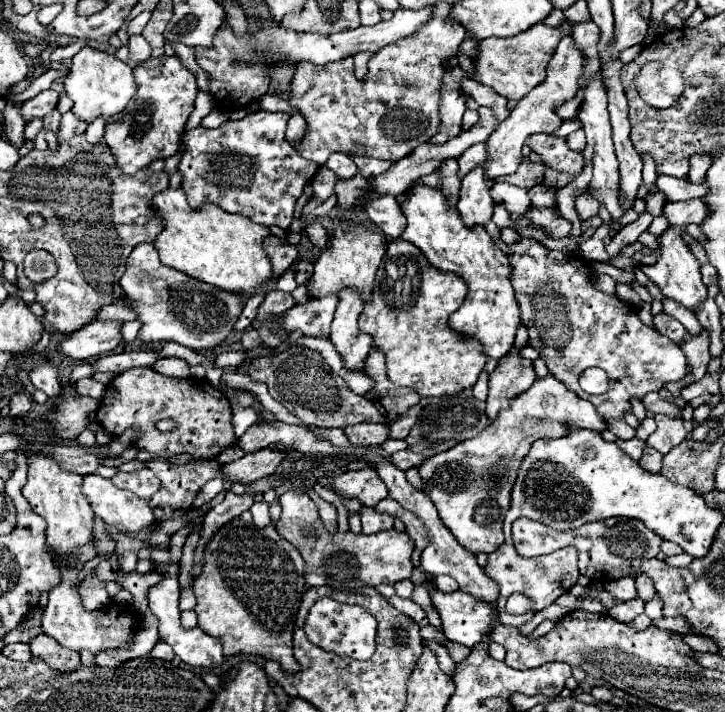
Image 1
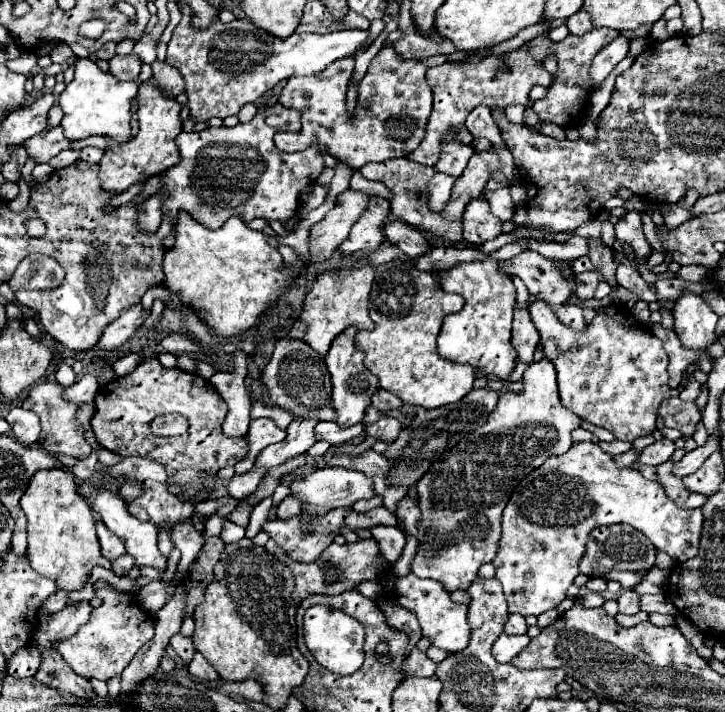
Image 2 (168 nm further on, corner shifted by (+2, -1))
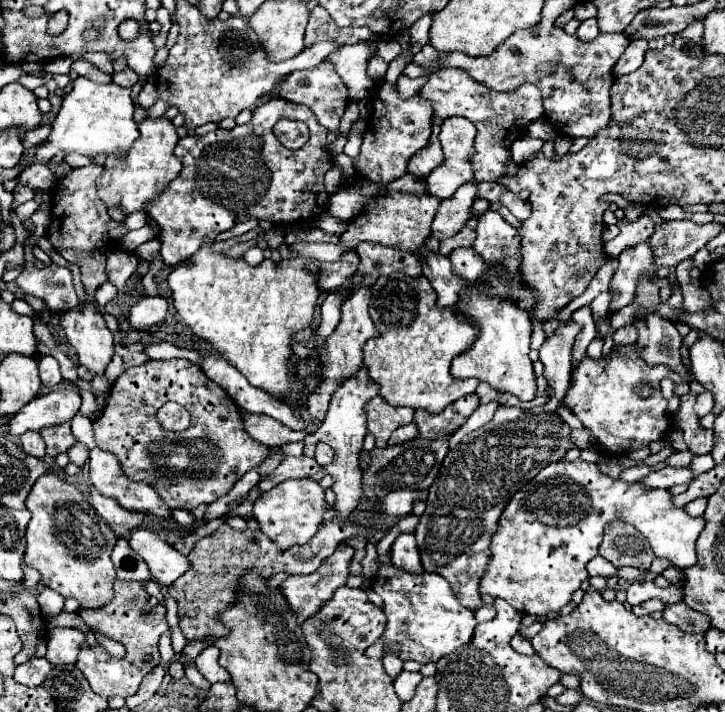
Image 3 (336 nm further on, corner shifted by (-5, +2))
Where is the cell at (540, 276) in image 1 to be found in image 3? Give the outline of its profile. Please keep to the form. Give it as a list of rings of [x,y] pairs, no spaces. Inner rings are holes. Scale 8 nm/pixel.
[[[638,344],[612,346],[610,356],[600,356],[598,360],[584,356],[574,364],[570,388],[566,392],[564,404],[580,418],[580,422],[592,430],[594,438],[614,454],[624,454],[630,448],[648,446],[654,440],[664,438],[668,432],[670,420],[666,416],[668,400],[660,394],[658,382],[662,378],[674,380],[674,394],[688,394],[688,384],[666,366],[650,366],[640,358]],[[648,384],[652,396],[642,398],[638,394],[640,386]]]

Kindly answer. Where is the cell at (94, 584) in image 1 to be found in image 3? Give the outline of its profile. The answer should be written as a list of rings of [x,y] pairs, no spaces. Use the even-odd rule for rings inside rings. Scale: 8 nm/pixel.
[[[50,628],[48,630],[48,662],[50,664],[74,664],[86,632],[80,628]]]

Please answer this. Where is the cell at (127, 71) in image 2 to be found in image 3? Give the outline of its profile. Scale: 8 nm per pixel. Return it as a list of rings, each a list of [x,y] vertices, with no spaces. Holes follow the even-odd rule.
[[[126,68],[126,70],[122,70],[122,72],[112,74],[112,80],[114,80],[116,84],[120,84],[120,86],[130,88],[130,86],[134,86],[134,84],[138,82],[138,74],[136,74],[136,72],[132,72],[130,68]]]

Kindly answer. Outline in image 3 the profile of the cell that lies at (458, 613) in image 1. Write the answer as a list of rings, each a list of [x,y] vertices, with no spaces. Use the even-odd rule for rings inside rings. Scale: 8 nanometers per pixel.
[[[380,556],[380,572],[372,578],[372,590],[380,594],[384,600],[384,614],[388,618],[386,630],[382,640],[366,648],[368,658],[382,658],[386,644],[400,644],[400,658],[402,660],[416,660],[416,662],[430,662],[440,660],[442,656],[454,652],[456,648],[468,644],[474,634],[474,626],[478,624],[474,612],[458,604],[450,584],[446,578],[438,574],[412,574],[402,568],[390,564],[390,556]]]

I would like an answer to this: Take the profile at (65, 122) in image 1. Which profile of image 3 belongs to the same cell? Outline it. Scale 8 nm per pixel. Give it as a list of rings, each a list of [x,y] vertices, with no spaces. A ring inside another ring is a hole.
[[[30,164],[26,166],[26,170],[18,176],[22,184],[30,186],[30,188],[40,188],[40,190],[50,190],[56,186],[56,176],[50,172],[48,164]]]

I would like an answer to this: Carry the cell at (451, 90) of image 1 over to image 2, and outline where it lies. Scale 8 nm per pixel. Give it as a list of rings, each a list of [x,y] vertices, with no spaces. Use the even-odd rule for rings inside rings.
[[[525,45],[519,47],[517,51],[507,53],[505,61],[507,61],[507,71],[501,71],[503,57],[495,57],[495,55],[481,57],[479,53],[475,53],[471,59],[465,59],[461,63],[445,63],[441,67],[431,67],[427,71],[427,83],[433,91],[433,111],[429,115],[427,133],[421,145],[415,151],[411,151],[407,159],[421,165],[435,165],[435,159],[439,157],[439,143],[451,127],[457,129],[457,135],[459,139],[463,139],[463,143],[467,145],[473,143],[473,135],[467,131],[465,119],[475,107],[479,105],[485,105],[489,109],[493,107],[505,109],[509,105],[531,107],[529,91],[535,85],[543,85],[543,87],[551,85],[551,75],[539,63],[535,63],[535,59],[531,59],[531,53],[525,49]]]

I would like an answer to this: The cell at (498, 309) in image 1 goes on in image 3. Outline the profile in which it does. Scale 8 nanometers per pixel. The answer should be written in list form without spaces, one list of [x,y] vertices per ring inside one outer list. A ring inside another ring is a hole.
[[[484,284],[484,290],[480,290],[478,286],[464,288],[462,296],[460,296],[460,302],[458,302],[458,308],[468,320],[472,320],[478,326],[478,336],[476,336],[474,344],[470,346],[470,350],[458,354],[452,360],[452,366],[450,366],[452,376],[454,378],[478,378],[482,382],[488,382],[498,392],[510,392],[510,394],[518,396],[520,400],[532,400],[536,396],[536,380],[534,380],[532,362],[528,358],[530,334],[532,334],[532,324],[530,324],[528,312],[520,310],[510,298],[490,296],[490,286],[488,284]]]

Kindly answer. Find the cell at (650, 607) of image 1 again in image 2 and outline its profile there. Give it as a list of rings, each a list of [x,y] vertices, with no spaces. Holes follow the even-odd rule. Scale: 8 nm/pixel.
[[[651,613],[649,615],[649,621],[653,623],[653,625],[657,625],[657,627],[671,627],[671,625],[675,625],[675,619],[677,619],[679,615],[661,615],[661,613]]]

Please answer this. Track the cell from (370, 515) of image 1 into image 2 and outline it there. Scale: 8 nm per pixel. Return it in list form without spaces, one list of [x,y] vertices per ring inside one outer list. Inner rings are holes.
[[[375,527],[371,529],[373,539],[379,543],[381,555],[385,557],[387,563],[395,563],[405,547],[405,535],[399,527]]]

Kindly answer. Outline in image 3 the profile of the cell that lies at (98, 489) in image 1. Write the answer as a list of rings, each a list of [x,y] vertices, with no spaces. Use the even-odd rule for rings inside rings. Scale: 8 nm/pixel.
[[[140,526],[140,528],[132,530],[128,544],[136,554],[140,554],[144,558],[144,562],[148,564],[148,568],[152,572],[152,578],[160,584],[170,586],[190,566],[188,558],[182,552],[172,548],[150,528]]]

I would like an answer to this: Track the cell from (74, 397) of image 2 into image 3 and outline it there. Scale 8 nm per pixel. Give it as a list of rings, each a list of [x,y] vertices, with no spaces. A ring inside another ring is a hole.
[[[72,388],[52,390],[28,402],[18,414],[12,416],[4,430],[10,436],[20,436],[26,430],[40,430],[44,426],[68,422],[76,416],[80,404],[82,404],[80,392]]]

